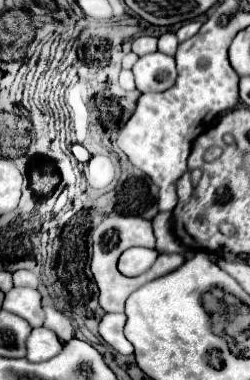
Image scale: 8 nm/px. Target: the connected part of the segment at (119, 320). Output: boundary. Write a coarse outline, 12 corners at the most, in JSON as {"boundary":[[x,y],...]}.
{"boundary":[[106,313],[100,336],[120,354],[134,348],[124,336],[126,314]]}

